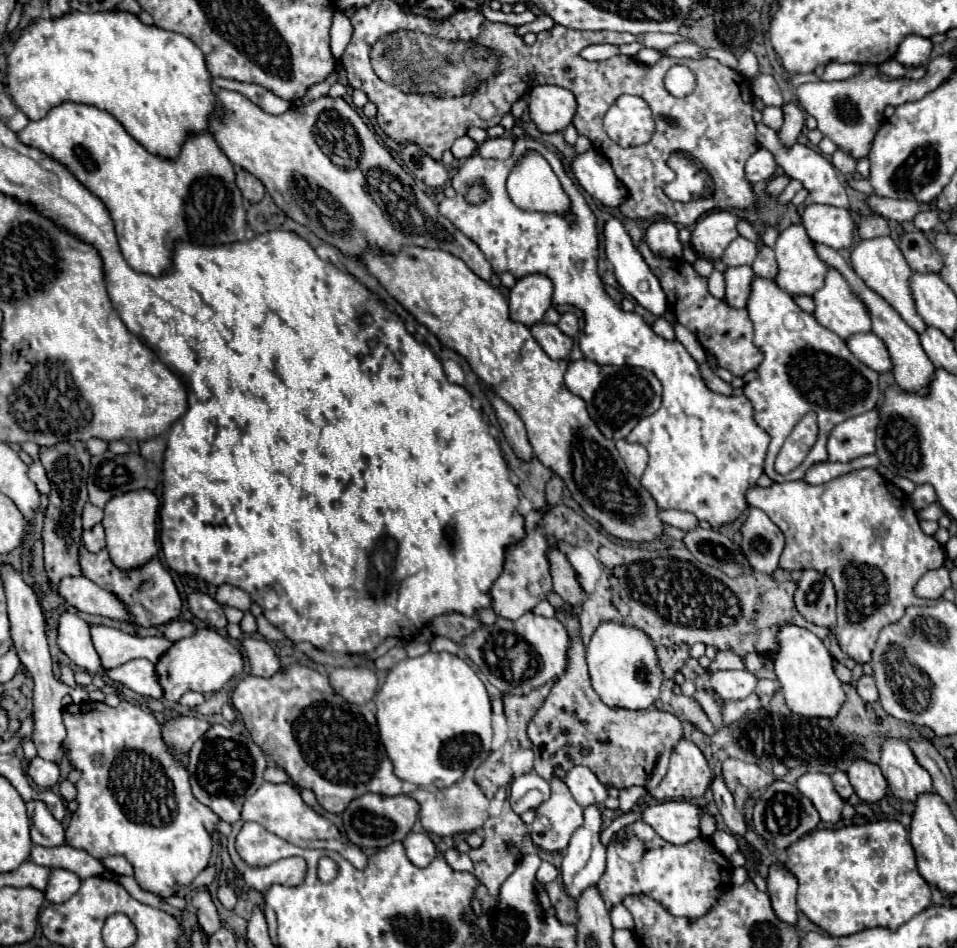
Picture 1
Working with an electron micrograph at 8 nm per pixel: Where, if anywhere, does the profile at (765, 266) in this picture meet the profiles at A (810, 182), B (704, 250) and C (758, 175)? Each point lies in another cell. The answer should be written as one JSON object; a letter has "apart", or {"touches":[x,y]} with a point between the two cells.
{"A":"apart","B":"apart","C":"apart"}

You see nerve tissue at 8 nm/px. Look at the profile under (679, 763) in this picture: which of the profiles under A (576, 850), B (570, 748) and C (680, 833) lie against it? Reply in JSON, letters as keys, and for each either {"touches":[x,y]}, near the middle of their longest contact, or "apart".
{"A":"apart","B":{"touches":[668,764]},"C":{"touches":[680,798]}}

